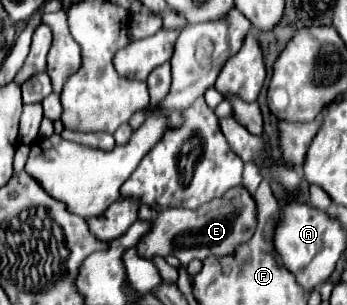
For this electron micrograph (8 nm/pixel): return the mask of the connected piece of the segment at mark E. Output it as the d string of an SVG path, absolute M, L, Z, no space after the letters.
M244 185L234 187L226 195L212 199L208 205L198 209L160 209L158 217L152 221L152 229L148 235L140 239L136 245L138 255L144 259L152 259L154 255L174 255L182 261L182 265L188 265L192 259L204 261L210 255L230 255L236 245L248 241L256 229L258 223L258 209L256 201L250 195L250 191Z

